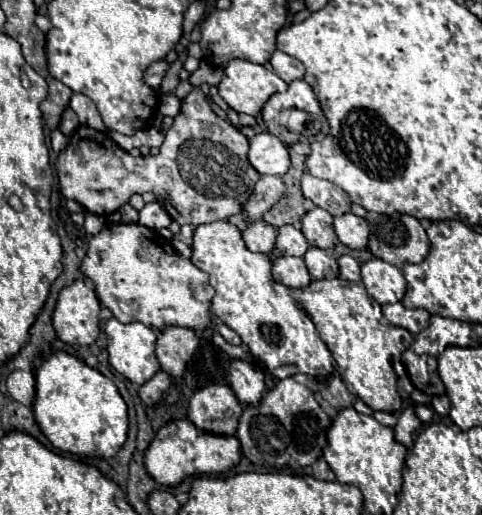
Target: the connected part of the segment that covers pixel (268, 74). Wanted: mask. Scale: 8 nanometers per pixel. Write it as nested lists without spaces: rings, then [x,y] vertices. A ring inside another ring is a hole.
[[[231,60],[219,82],[219,96],[237,112],[259,116],[271,94],[285,92],[287,84],[269,68],[249,60]]]

